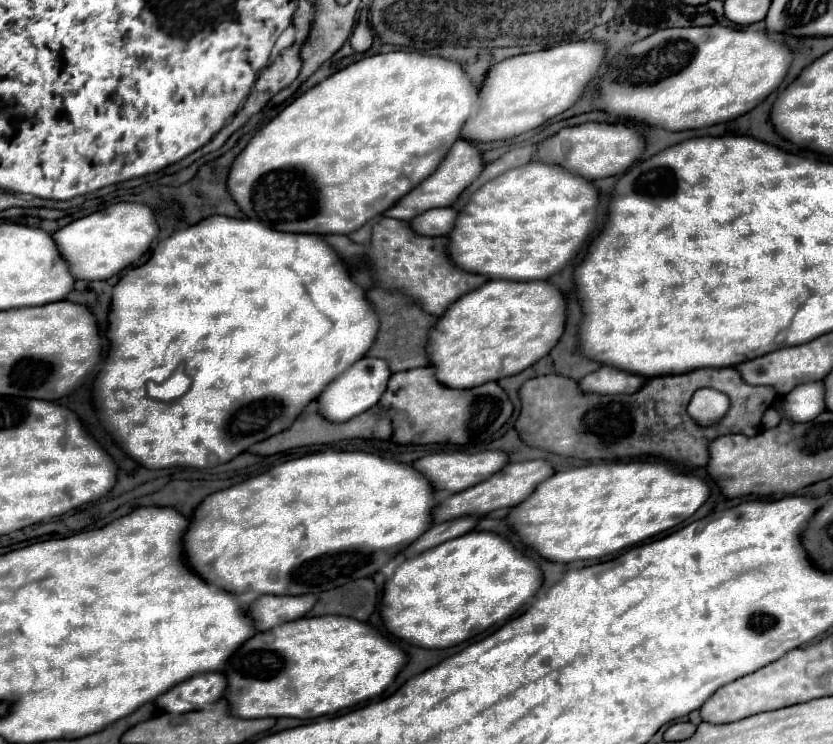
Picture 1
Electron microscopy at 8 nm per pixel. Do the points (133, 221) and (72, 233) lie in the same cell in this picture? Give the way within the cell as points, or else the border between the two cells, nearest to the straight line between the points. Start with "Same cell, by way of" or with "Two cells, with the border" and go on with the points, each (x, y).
Same cell, by way of (115, 238)

